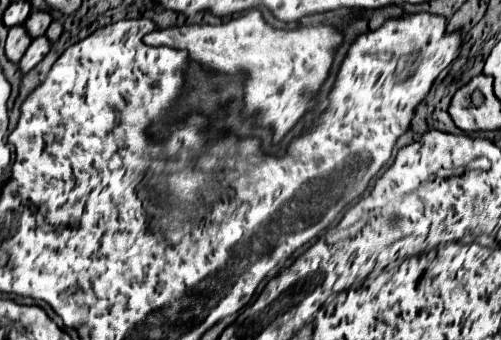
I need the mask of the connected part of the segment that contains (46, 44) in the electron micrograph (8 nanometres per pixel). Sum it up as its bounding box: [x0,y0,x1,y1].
[18,37,50,73]

